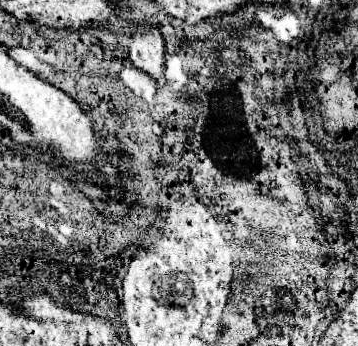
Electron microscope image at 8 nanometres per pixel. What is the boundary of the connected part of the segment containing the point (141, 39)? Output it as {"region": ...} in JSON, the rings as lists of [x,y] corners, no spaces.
{"region":[[[131,22],[131,38],[133,46],[129,48],[129,58],[133,66],[147,72],[155,80],[161,80],[165,72],[165,42],[161,32]]]}

